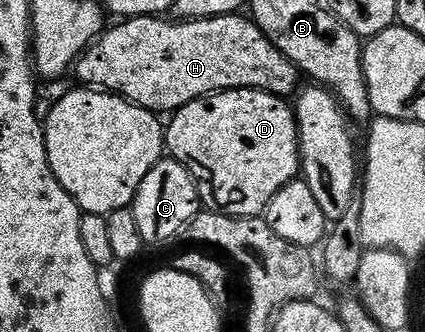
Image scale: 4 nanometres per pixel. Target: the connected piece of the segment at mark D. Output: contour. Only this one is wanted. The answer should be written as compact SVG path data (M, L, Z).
M248 88L215 90L213 94L188 100L169 118L170 123L167 121L164 126L165 149L169 157L192 172L201 205L207 210L221 210L223 214L235 216L261 215L268 200L272 200L284 184L295 181L299 173L298 125L291 103L285 97Z

